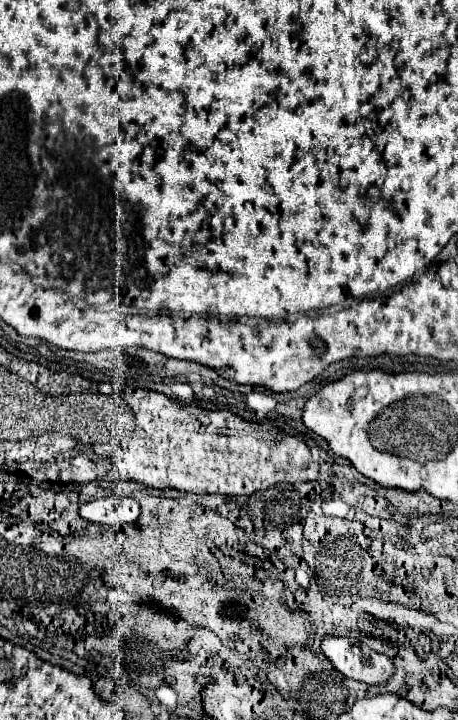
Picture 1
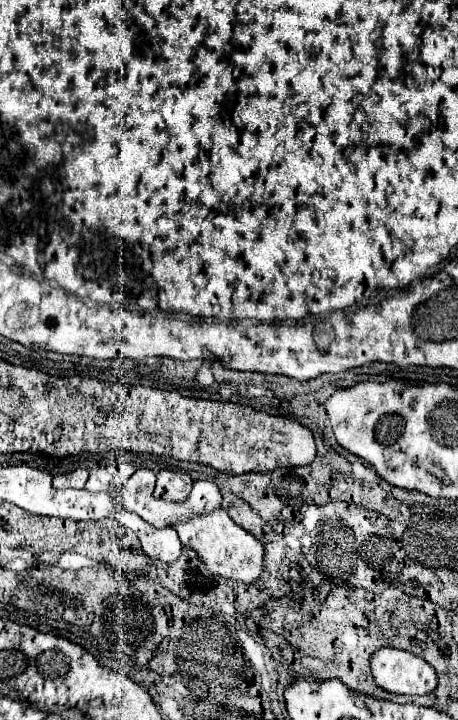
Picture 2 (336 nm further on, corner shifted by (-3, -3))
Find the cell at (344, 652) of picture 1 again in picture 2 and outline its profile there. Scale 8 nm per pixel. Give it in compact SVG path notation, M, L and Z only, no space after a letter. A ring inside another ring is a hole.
M383 647L371 657L371 671L379 687L391 693L425 695L437 687L435 669L419 655Z

